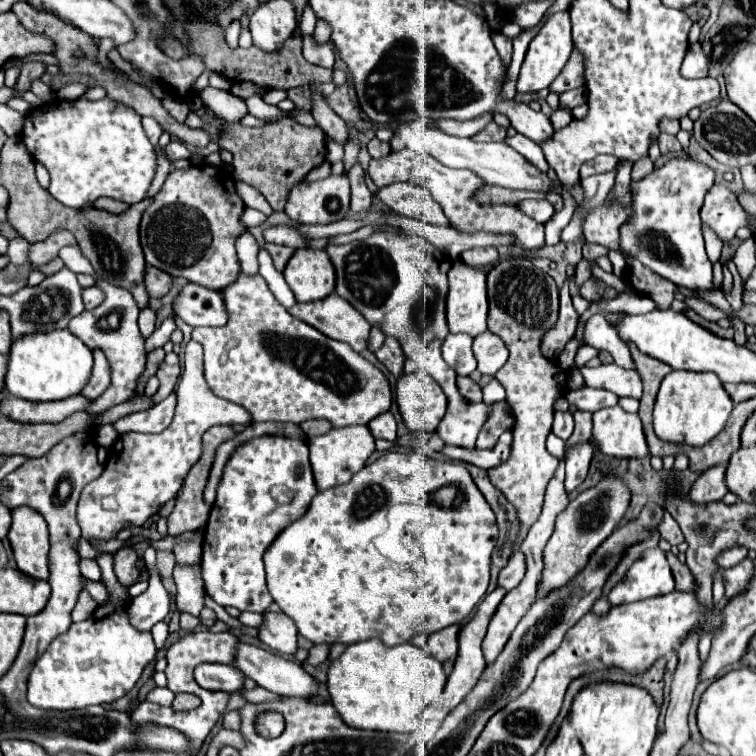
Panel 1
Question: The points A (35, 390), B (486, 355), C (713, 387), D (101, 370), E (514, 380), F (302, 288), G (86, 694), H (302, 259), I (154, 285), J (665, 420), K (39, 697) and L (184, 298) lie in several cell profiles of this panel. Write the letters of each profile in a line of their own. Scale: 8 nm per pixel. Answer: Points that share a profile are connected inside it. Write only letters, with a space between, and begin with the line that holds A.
A
B
C J
D
E
F H
G K
I
L

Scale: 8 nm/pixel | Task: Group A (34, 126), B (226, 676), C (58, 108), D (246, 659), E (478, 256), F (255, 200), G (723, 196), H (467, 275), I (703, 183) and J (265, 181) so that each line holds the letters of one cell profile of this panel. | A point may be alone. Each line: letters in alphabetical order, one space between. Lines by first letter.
A C
B
D
E
F
G
H
I
J

